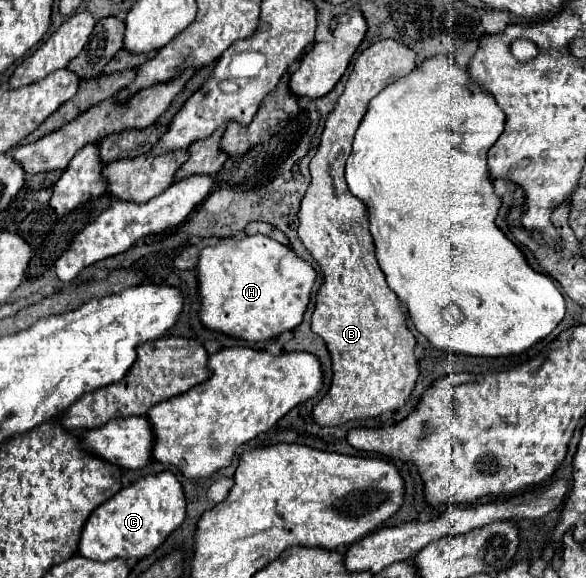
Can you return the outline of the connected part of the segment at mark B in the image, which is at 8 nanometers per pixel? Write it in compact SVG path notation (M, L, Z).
M385 39L367 47L357 57L343 95L327 115L317 153L309 163L311 183L299 209L299 239L325 275L311 327L325 339L333 359L331 389L313 407L313 419L321 427L337 427L347 421L399 411L411 399L419 377L415 337L407 329L397 295L389 289L377 265L367 207L351 195L345 183L345 157L351 153L353 135L367 111L369 99L387 83L407 77L415 67L415 53L397 41Z

